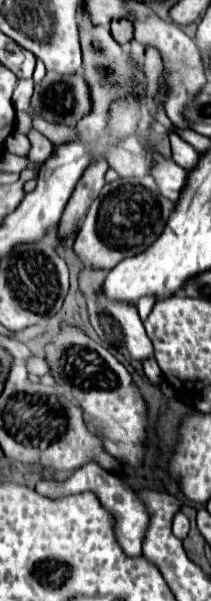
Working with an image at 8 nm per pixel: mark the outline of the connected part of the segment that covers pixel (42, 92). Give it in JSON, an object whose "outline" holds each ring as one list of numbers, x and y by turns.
{"outline":[[46,72,42,82,34,86,34,94,32,94,30,104,32,104,32,110,40,118,44,118,46,122,76,126,78,120,88,116,90,110,92,110,92,98,90,98,88,90,90,88,88,88,82,72,68,74,68,76,62,76,62,74,56,74,56,72]]}

